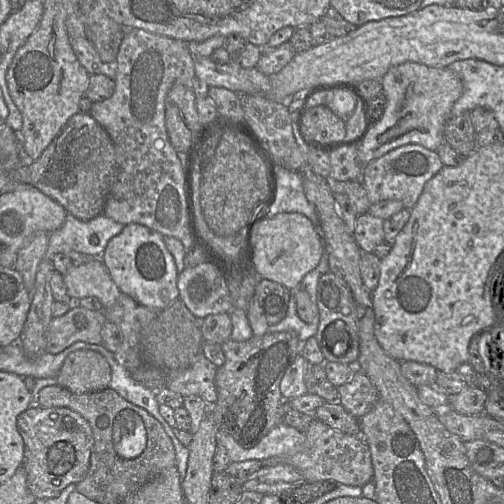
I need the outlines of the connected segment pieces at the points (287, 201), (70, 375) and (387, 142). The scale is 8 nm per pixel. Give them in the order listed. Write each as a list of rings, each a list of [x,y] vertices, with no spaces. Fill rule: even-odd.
[[[276,165],[273,172],[275,197],[268,210],[268,217],[272,218],[278,213],[285,212],[301,213],[311,220],[322,237],[319,217],[315,206],[308,201],[305,195],[301,174],[280,165]]]
[[[80,349],[66,357],[56,379],[59,386],[74,394],[96,392],[108,388],[111,367],[100,353]]]
[[[404,62],[391,67],[381,78],[386,108],[379,121],[370,123],[369,131],[358,143],[358,160],[366,165],[389,151],[407,144],[419,144],[437,151],[444,141],[444,127],[454,103],[463,93],[461,79],[448,67],[430,67]]]

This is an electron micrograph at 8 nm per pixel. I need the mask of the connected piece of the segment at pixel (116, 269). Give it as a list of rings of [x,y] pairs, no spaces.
[[[125,225],[118,235],[108,241],[103,262],[120,291],[147,308],[162,310],[179,298],[179,273],[163,242],[163,235],[145,225]]]

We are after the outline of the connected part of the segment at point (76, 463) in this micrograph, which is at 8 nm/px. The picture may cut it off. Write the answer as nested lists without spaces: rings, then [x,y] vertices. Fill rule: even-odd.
[[[32,404],[18,416],[17,427],[24,441],[22,466],[27,473],[27,486],[36,499],[56,498],[68,485],[77,484],[86,477],[94,437],[90,424],[79,413],[65,407],[42,408]]]

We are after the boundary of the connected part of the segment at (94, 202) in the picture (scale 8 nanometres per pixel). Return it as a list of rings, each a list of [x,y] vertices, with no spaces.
[[[84,112],[70,117],[36,160],[9,172],[11,180],[34,186],[81,221],[103,213],[115,176],[114,144],[106,130],[90,113]]]

